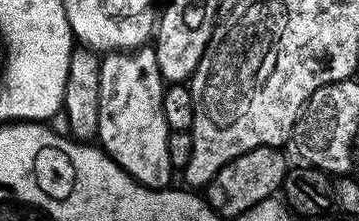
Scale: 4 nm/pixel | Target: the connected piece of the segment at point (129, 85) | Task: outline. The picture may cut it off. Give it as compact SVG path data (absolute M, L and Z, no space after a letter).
M152 45L128 52L109 52L101 58L99 72L99 132L96 141L102 150L141 186L164 190L175 174L167 156L170 129L163 116L165 77L159 72L157 51Z

